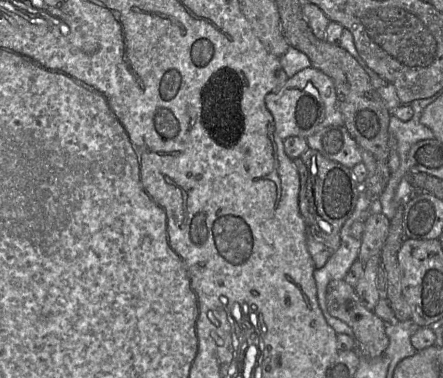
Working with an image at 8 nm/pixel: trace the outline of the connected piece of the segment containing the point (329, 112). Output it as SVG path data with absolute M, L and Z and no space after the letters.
M312 66L288 78L277 92L268 93L265 105L273 117L275 131L282 140L290 136L306 139L322 128L344 125L333 81Z

